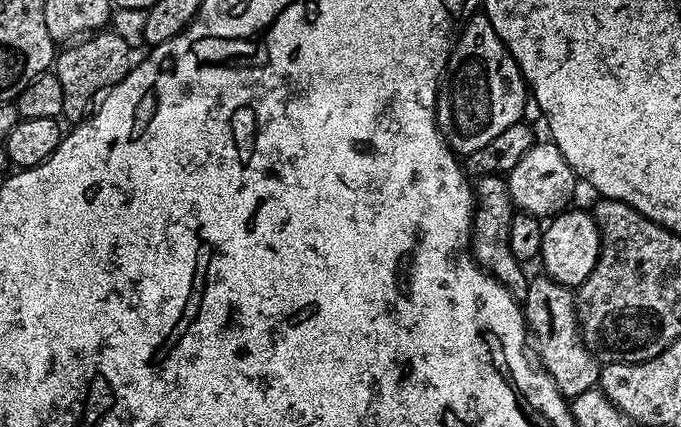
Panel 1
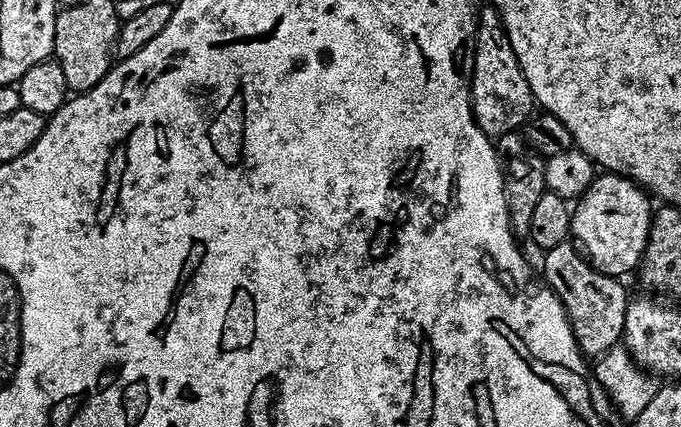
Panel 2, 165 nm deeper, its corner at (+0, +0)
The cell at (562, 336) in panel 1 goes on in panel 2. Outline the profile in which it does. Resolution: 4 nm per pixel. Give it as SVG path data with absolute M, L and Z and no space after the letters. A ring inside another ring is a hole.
M572 242L549 248L543 256L542 279L562 302L570 326L574 330L574 338L585 357L598 358L606 350L617 347L624 334L630 299L630 293L620 285L621 281L617 277L600 273Z

